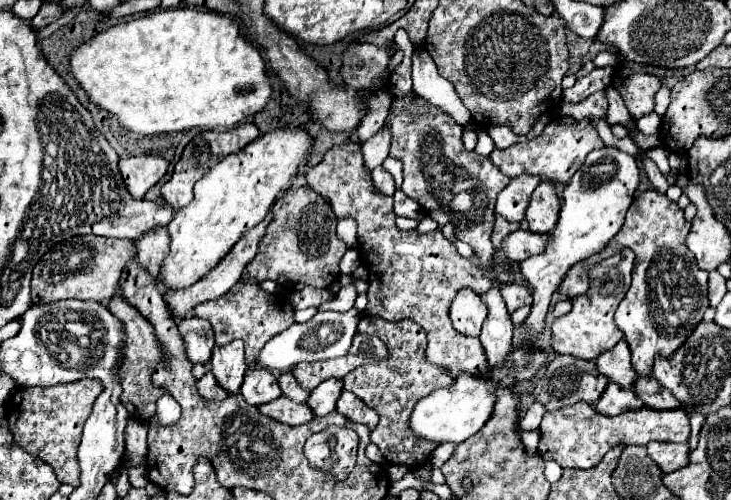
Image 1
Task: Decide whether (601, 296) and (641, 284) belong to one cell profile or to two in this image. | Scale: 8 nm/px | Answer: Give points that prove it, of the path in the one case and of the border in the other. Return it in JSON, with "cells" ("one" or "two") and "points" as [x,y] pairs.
{"cells":"two","points":[[614,255],[621,253],[627,248],[631,249],[635,255],[630,288],[626,296],[620,301],[615,312],[616,325],[624,333],[624,338]]}

